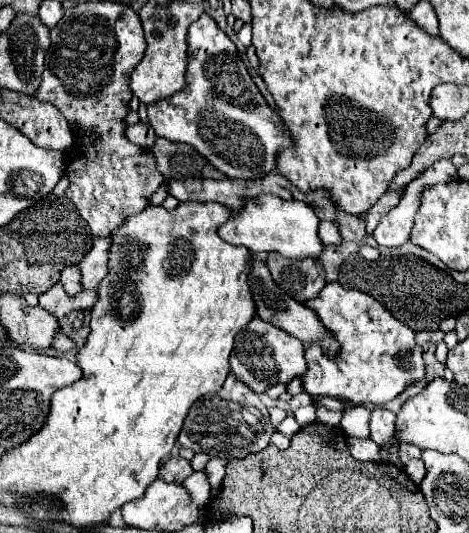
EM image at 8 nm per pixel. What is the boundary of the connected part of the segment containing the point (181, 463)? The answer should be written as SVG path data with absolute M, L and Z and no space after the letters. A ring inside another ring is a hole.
M172 457L160 467L160 479L168 483L182 483L186 477L190 477L194 471L190 467L190 461L182 457Z

